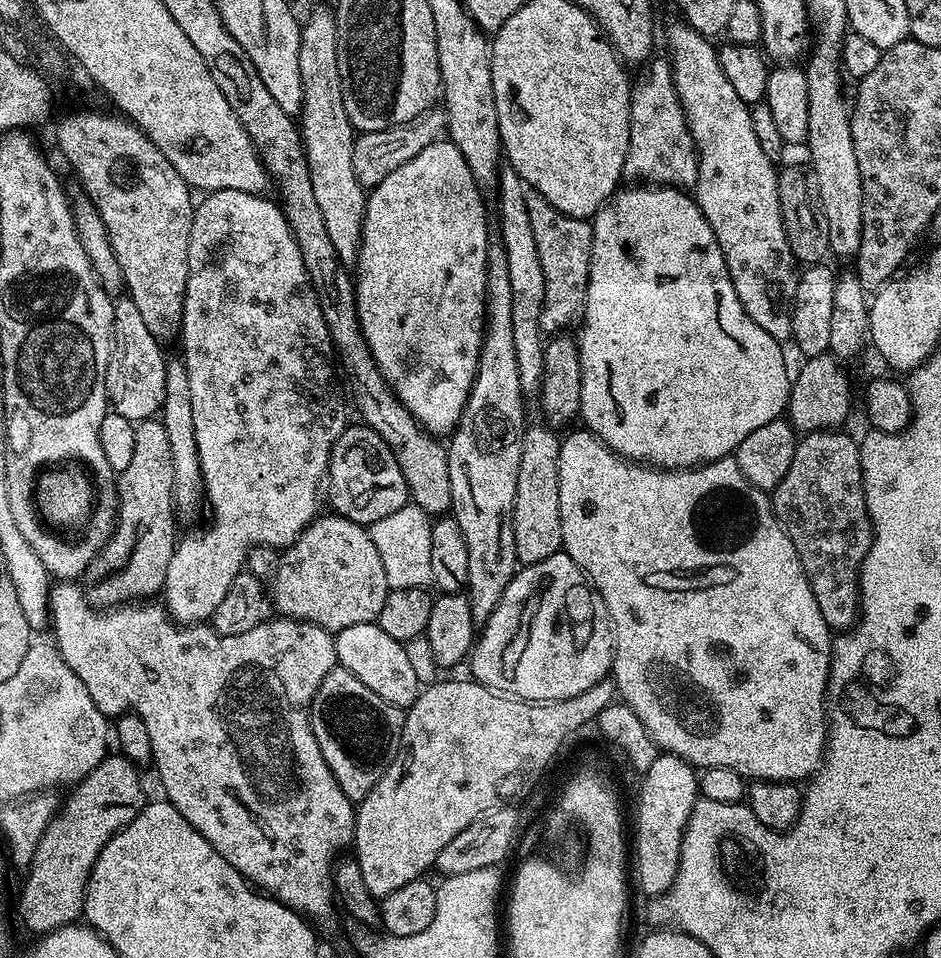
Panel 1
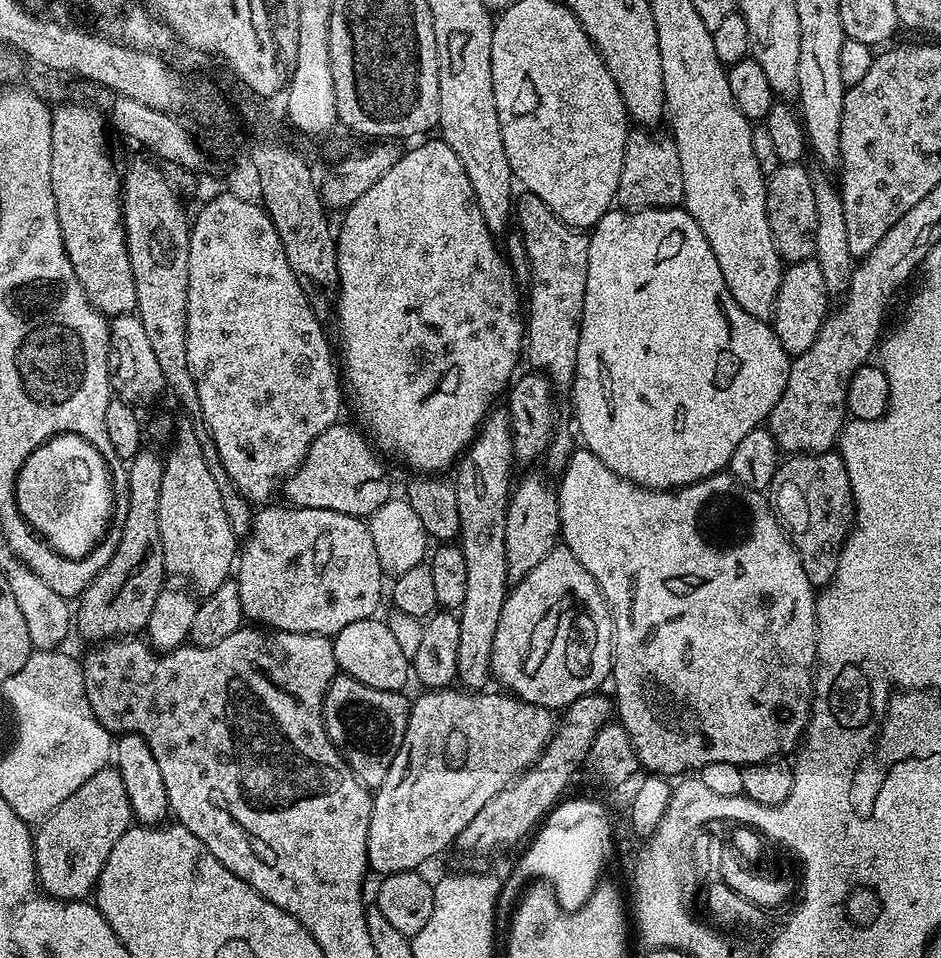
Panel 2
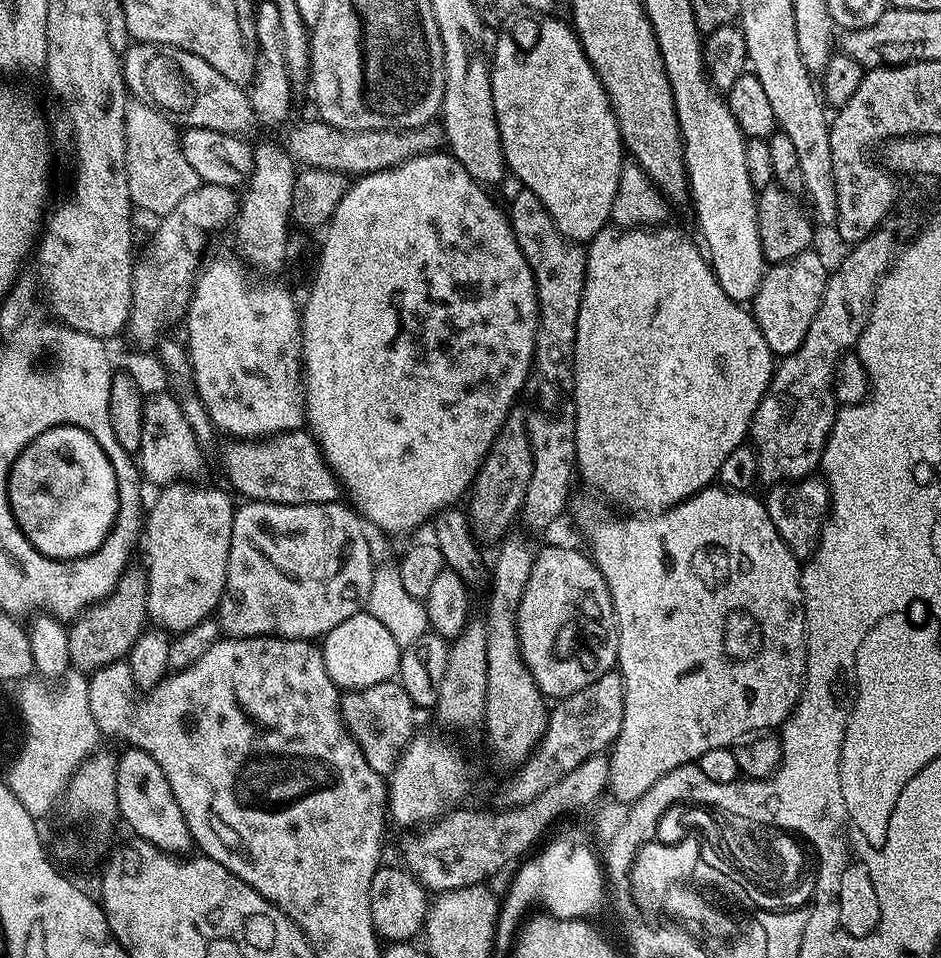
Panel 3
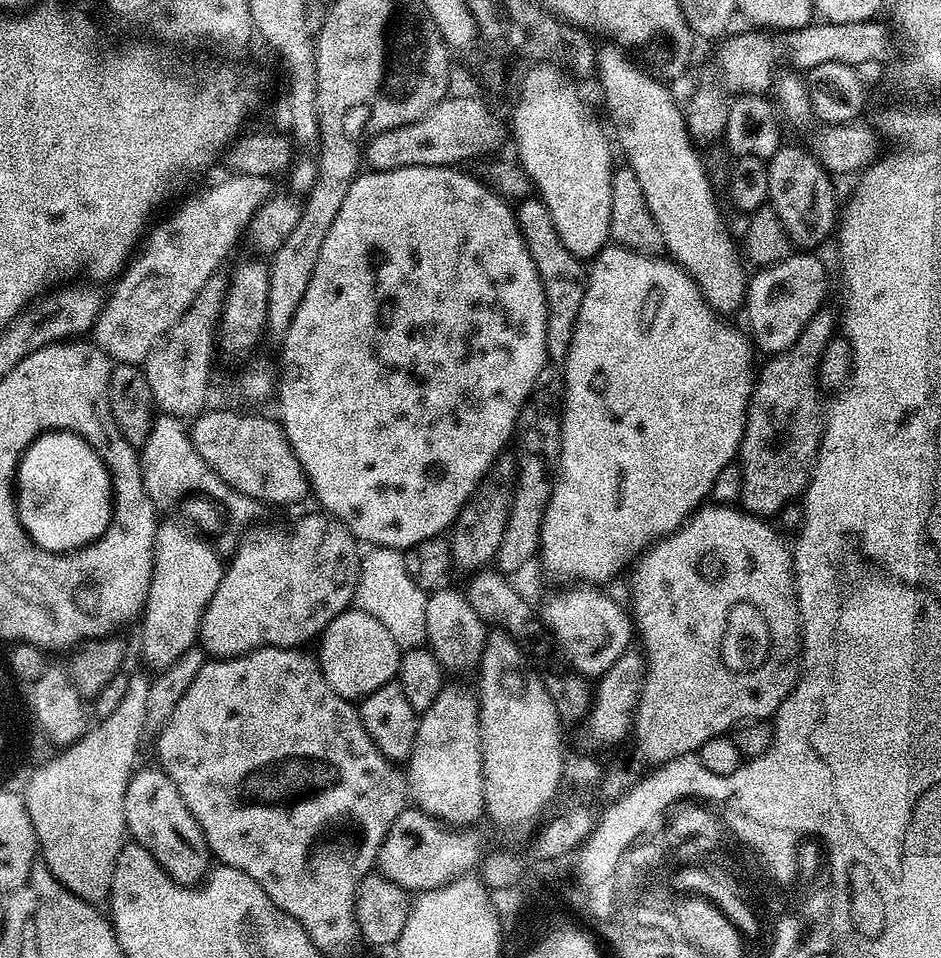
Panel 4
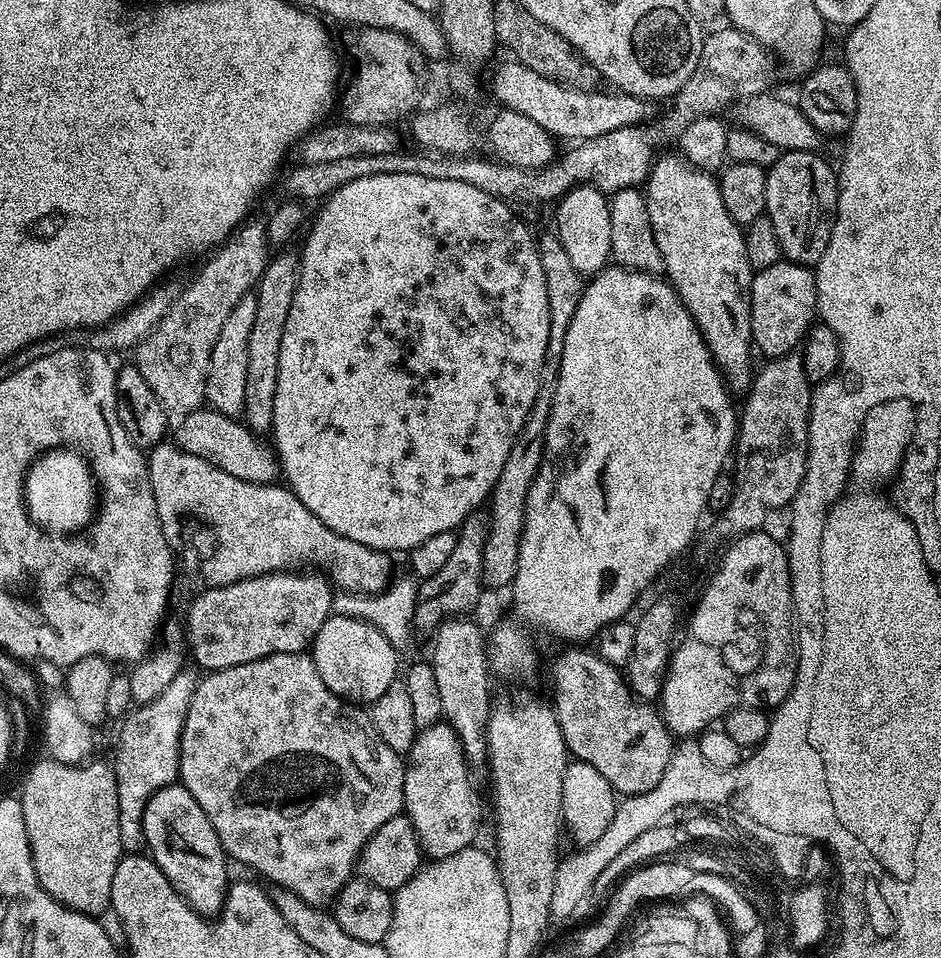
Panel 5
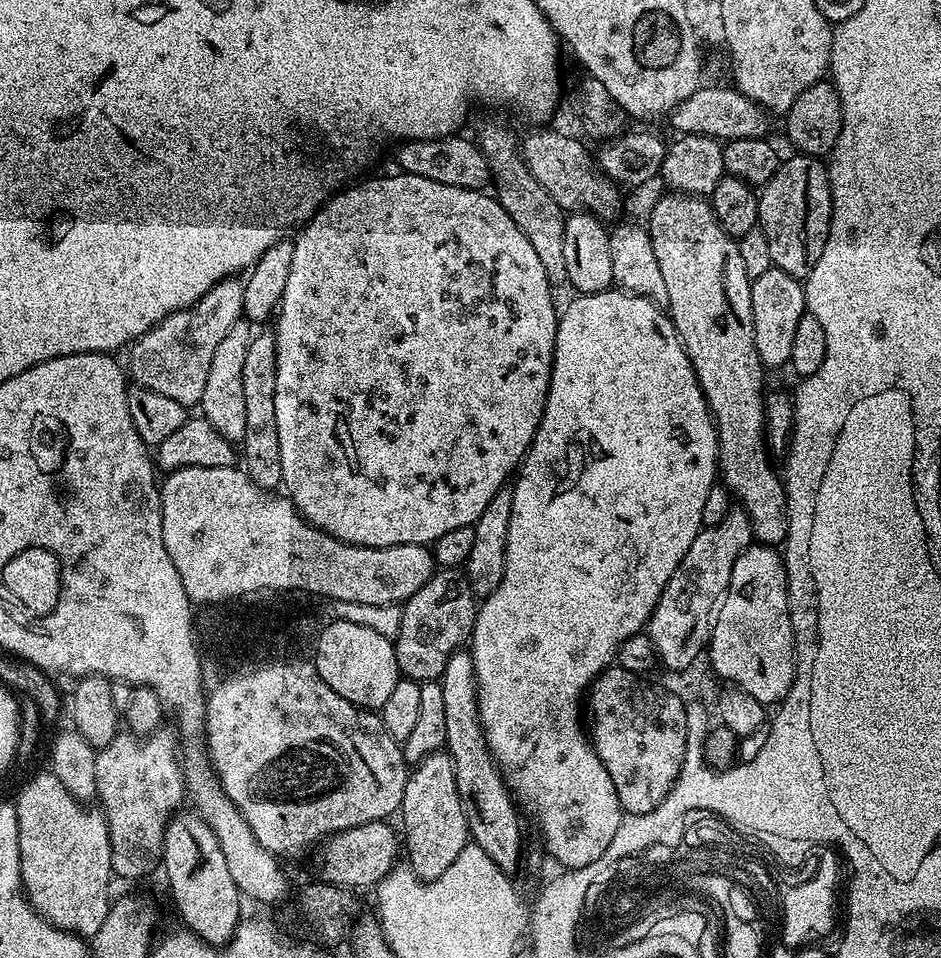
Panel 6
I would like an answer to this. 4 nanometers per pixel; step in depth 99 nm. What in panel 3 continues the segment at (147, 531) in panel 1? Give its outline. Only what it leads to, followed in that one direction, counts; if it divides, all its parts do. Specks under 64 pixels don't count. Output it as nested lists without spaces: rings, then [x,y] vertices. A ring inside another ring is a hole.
[[[129,566],[118,578],[118,586],[106,598],[97,604],[91,604],[68,628],[70,638],[70,662],[72,668],[83,674],[96,672],[102,666],[121,663],[128,652],[138,642],[149,623],[148,603],[148,573],[143,567]]]

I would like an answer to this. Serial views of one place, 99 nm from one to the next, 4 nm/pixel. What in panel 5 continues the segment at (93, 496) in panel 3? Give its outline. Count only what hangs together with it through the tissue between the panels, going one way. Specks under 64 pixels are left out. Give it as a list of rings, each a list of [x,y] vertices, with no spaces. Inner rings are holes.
[[[52,454],[44,458],[30,476],[28,498],[32,514],[54,528],[72,528],[78,524],[100,524],[98,510],[94,510],[94,498],[88,474],[82,466],[86,460],[74,458],[78,454]]]

